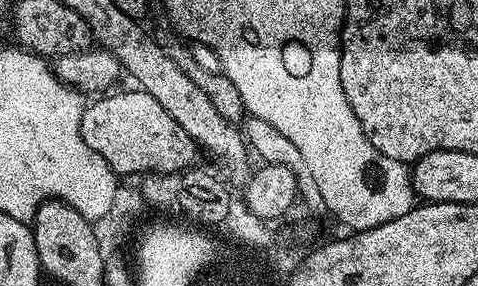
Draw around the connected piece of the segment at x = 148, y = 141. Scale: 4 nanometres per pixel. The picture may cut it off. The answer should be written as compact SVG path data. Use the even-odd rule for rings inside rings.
M140 89L133 90L103 94L85 108L82 136L88 149L100 153L111 169L122 177L134 172L181 173L187 170L200 155L198 144L168 117L168 113L164 113L156 97Z

